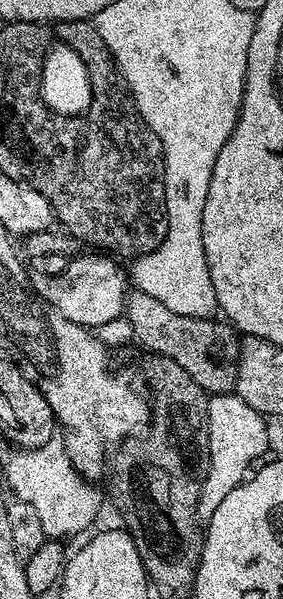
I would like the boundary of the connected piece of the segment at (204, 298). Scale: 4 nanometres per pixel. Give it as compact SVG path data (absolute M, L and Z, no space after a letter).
M167 246L134 259L134 289L153 296L153 300L161 300L169 312L177 312L180 316L214 319L219 310L219 301L217 292L213 292L213 276L209 276L209 260L205 260L205 252L199 252L199 246L197 258L185 258L181 250L185 248Z

